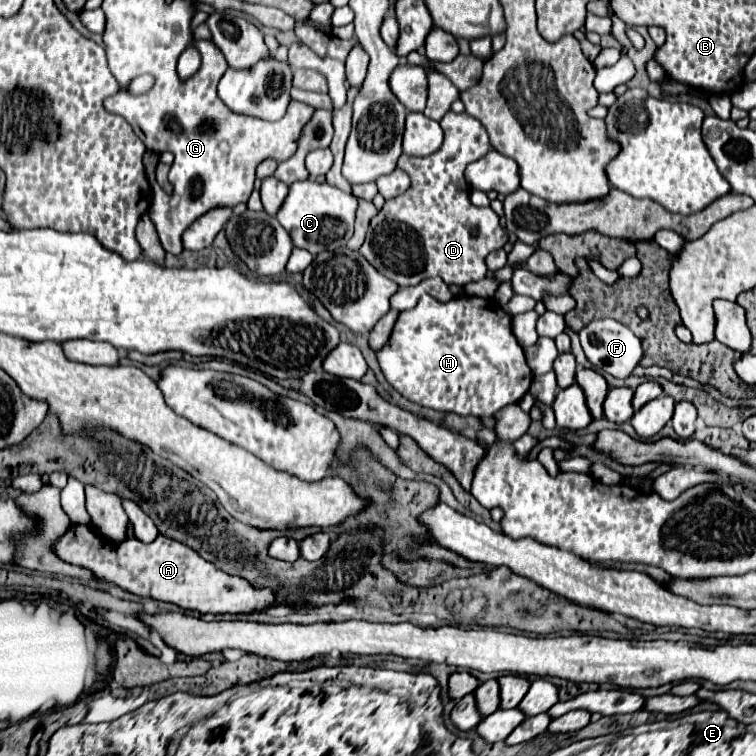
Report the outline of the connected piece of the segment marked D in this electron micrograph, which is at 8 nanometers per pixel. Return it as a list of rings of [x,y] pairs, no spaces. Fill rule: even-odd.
[[[449,111],[443,117],[443,131],[445,131],[445,141],[437,153],[433,153],[429,157],[409,157],[409,155],[399,157],[397,167],[407,171],[407,175],[411,177],[411,187],[403,195],[389,199],[385,203],[385,207],[373,217],[373,221],[369,225],[367,239],[361,247],[361,255],[379,273],[383,273],[391,281],[395,281],[399,287],[419,285],[423,279],[437,277],[437,275],[449,285],[465,287],[467,283],[473,283],[473,281],[479,281],[485,277],[485,273],[487,273],[485,257],[491,251],[503,249],[503,245],[509,241],[507,231],[499,223],[499,215],[491,207],[471,205],[469,185],[463,177],[465,167],[469,163],[481,159],[491,149],[487,131],[475,117],[471,117],[467,113],[453,113],[453,111]],[[473,227],[479,229],[477,237],[471,235]]]

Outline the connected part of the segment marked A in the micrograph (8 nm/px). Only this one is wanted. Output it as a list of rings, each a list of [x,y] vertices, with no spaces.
[[[71,525],[67,533],[53,545],[53,551],[61,561],[89,569],[99,581],[113,583],[139,597],[167,601],[189,611],[213,615],[251,613],[277,605],[275,593],[271,589],[257,589],[241,577],[231,577],[209,561],[201,559],[185,543],[173,541],[163,535],[159,535],[149,545],[137,541],[133,535],[129,535],[129,539],[121,543],[115,543],[99,535],[89,525]]]

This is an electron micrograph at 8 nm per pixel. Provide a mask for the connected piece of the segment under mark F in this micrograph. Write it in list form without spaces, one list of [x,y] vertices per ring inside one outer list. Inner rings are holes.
[[[595,319],[591,321],[585,329],[579,331],[579,339],[581,339],[581,347],[587,355],[587,359],[601,371],[617,377],[617,379],[627,379],[633,369],[641,363],[643,357],[643,347],[641,341],[635,337],[635,333],[625,327],[623,323],[615,321],[615,319]]]

